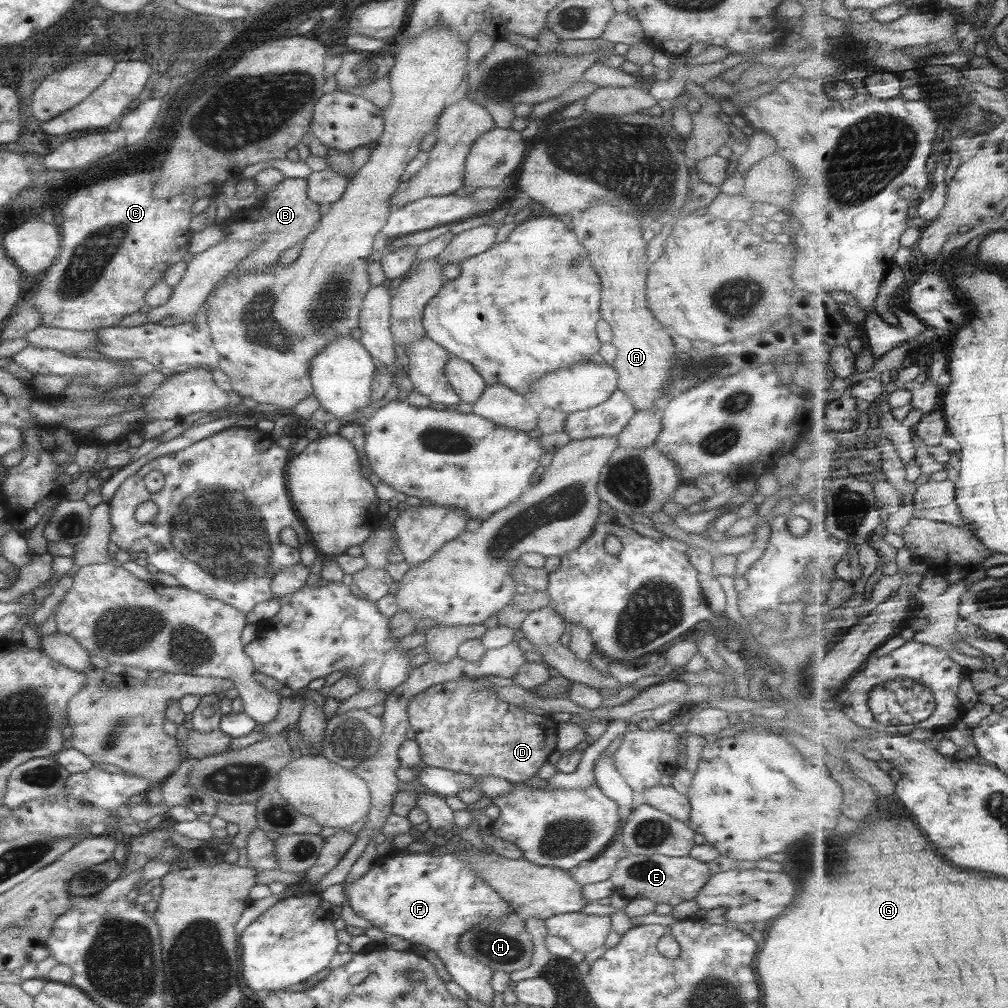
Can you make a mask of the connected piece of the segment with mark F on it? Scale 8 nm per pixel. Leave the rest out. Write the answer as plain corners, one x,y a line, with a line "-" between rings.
412,846
399,850
399,853
377,857
361,878
344,888
344,894
349,898
349,906
357,916
369,920
372,926
379,928
387,937
399,936
408,940
410,944
418,944
424,951
435,951
437,958
443,962
447,974
451,976
451,982
462,988
468,997
478,1000
481,1004
492,1006
491,998
494,993
490,985
492,970
485,964
461,954
457,950
456,942
462,932
469,930
474,924
485,919
501,918
512,910
483,882
483,879
479,879
478,874
466,864
466,860
458,858
453,852
441,856
428,855
420,847

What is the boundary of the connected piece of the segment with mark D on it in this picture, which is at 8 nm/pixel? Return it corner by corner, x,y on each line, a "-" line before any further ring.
483,677
457,678
427,687
411,697
406,704
408,729
415,733
413,742
419,747
421,764
463,773
476,782
456,796
467,805
479,800
480,794
476,786
483,777
502,778
510,783
521,784
534,776
555,749
557,723
549,715
527,713
521,708
497,700
492,693
492,686

